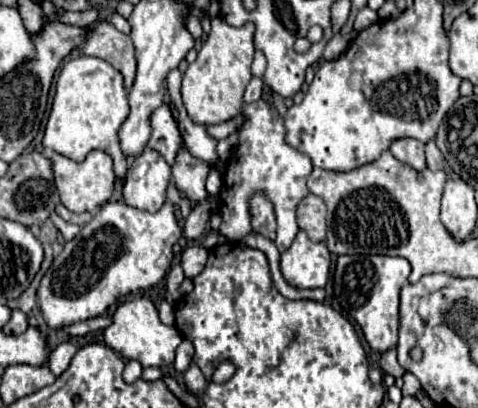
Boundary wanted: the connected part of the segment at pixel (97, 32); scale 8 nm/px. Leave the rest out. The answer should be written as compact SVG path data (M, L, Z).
M97 22L89 30L81 52L113 64L113 68L123 74L125 90L131 90L135 80L135 48L131 46L131 38L127 34L119 32L109 22Z

